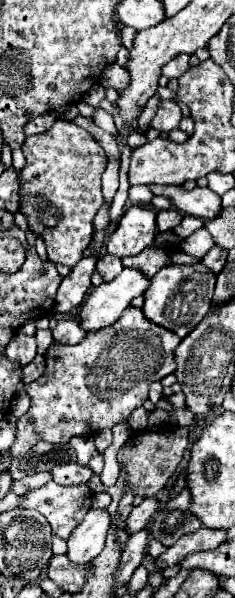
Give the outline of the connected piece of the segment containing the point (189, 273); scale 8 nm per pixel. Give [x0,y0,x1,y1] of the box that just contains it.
[144,262,216,338]

